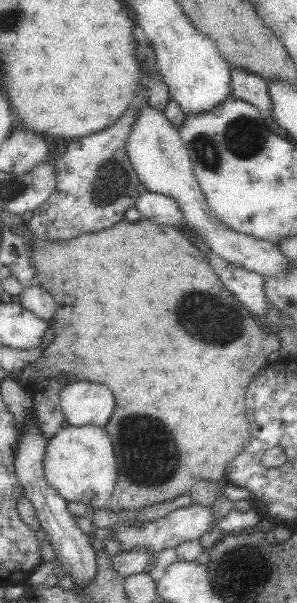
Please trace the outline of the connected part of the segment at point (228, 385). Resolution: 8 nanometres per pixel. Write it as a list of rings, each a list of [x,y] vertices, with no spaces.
[[[123,218],[109,228],[81,234],[69,241],[34,243],[30,259],[34,260],[39,284],[54,298],[56,304],[54,315],[50,320],[51,327],[54,329],[54,339],[49,347],[33,361],[33,364],[28,364],[25,370],[21,370],[18,382],[27,386],[27,384],[42,382],[43,378],[59,378],[66,373],[77,378],[77,381],[102,383],[114,393],[115,410],[111,415],[111,422],[105,424],[104,429],[109,434],[108,437],[113,445],[117,482],[107,507],[113,510],[141,510],[149,505],[185,494],[198,480],[210,480],[217,483],[219,479],[225,477],[224,472],[228,462],[243,450],[251,438],[249,421],[245,415],[247,388],[261,370],[271,364],[272,359],[276,356],[275,350],[281,348],[276,335],[263,331],[263,324],[253,318],[251,313],[233,296],[233,293],[219,280],[209,261],[199,252],[198,248],[187,242],[175,226],[160,225],[145,218],[139,218],[135,222],[127,222]]]

